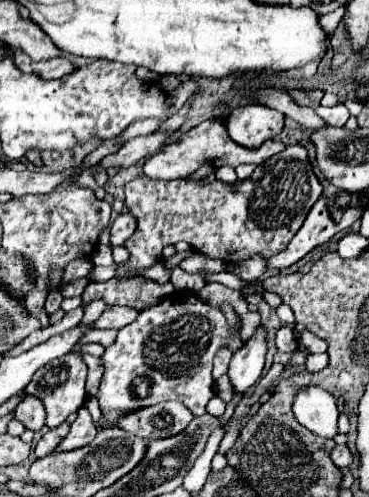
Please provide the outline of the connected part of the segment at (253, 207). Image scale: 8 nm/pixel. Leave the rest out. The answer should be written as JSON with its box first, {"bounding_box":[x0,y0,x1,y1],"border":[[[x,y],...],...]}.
{"bounding_box":[118,144,322,276],"border":[[[298,144],[278,152],[274,158],[258,166],[250,178],[236,180],[234,184],[224,184],[220,180],[214,180],[202,186],[202,182],[194,178],[180,178],[180,180],[166,182],[166,180],[150,180],[146,176],[140,176],[126,184],[124,202],[128,206],[128,212],[136,218],[138,228],[124,242],[124,248],[130,252],[130,260],[118,266],[118,276],[124,274],[126,270],[144,270],[156,264],[162,258],[162,248],[176,244],[180,240],[188,242],[194,250],[210,258],[220,258],[224,262],[242,262],[252,258],[254,254],[260,254],[262,258],[270,258],[282,252],[290,244],[290,240],[302,226],[308,210],[320,196],[322,196],[322,184],[312,172],[306,150]]]}

